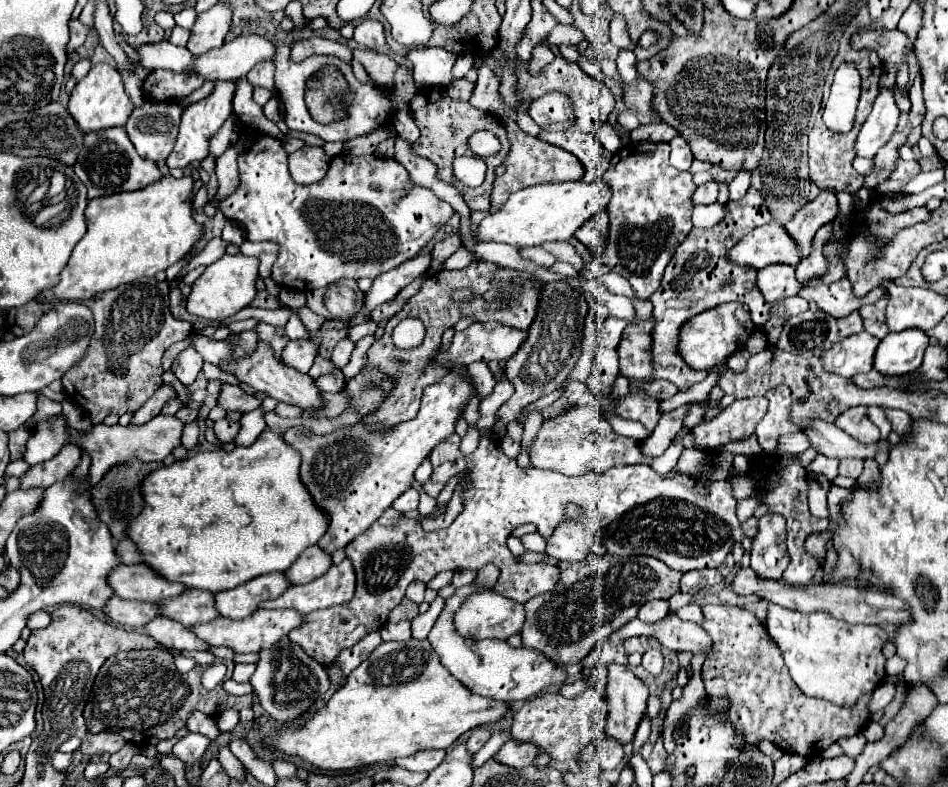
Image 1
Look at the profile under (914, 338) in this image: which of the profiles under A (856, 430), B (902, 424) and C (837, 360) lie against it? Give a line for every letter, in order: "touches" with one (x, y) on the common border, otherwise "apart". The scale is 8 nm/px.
A: apart
B: apart
C: touches (874, 353)

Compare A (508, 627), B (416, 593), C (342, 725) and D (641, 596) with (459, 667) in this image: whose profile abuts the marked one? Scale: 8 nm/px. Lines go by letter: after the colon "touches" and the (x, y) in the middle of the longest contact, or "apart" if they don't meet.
A: touches (466, 637)
B: apart
C: touches (459, 679)
D: touches (543, 653)

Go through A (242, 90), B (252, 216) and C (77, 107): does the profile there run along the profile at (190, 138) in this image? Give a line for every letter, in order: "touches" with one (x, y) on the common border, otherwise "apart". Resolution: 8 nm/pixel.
A: touches (233, 96)
B: apart
C: apart

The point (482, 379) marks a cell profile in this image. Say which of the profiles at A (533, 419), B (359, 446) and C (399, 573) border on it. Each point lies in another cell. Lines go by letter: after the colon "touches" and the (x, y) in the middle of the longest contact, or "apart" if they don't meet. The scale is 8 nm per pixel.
A: apart
B: touches (471, 384)
C: touches (491, 392)

